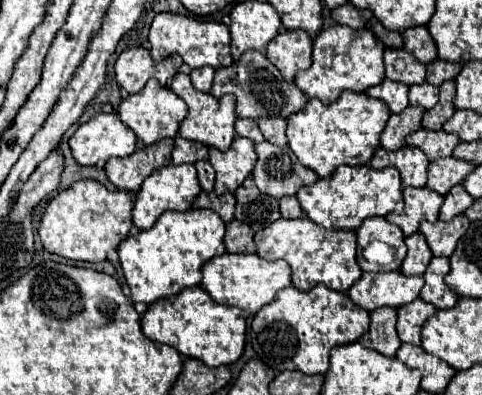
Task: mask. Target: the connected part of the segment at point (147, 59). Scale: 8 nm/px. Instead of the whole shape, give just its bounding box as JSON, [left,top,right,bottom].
[114,46,182,94]

